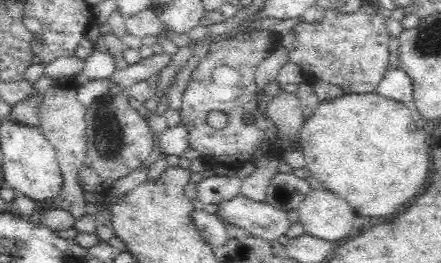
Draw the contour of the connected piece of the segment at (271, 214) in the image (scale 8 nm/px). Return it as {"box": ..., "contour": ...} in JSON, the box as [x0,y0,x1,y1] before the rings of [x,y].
{"box":[217,192,292,242],"contour":[[[242,192],[233,199],[218,204],[217,216],[224,224],[234,224],[258,239],[271,242],[286,235],[292,227],[288,212],[272,207],[266,201],[256,201]]]}

